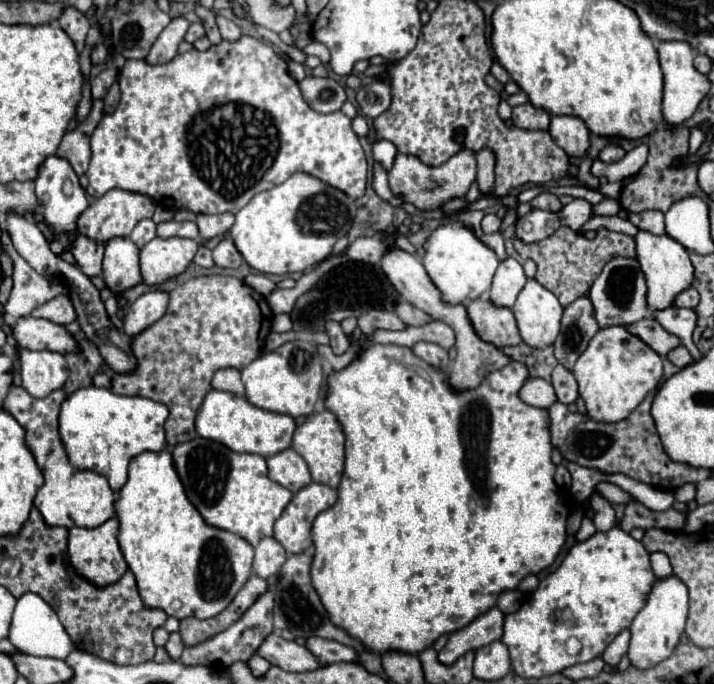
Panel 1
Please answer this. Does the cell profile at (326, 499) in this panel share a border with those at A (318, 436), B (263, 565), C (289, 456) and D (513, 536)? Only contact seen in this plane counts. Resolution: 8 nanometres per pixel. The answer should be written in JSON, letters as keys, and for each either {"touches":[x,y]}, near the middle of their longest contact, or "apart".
{"A":{"touches":[324,484]},"B":{"touches":[280,544]},"C":{"touches":[302,487]},"D":{"touches":[321,512]}}

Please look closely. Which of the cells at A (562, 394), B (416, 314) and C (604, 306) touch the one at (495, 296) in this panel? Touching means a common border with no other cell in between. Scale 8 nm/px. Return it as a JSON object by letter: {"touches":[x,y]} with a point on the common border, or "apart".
{"A":"apart","B":"apart","C":"apart"}

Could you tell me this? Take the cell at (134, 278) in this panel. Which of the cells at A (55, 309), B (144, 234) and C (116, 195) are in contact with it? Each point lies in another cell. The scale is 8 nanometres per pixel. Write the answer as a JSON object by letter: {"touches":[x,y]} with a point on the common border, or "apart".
{"A":"apart","B":{"touches":[134,243]},"C":{"touches":[116,236]}}

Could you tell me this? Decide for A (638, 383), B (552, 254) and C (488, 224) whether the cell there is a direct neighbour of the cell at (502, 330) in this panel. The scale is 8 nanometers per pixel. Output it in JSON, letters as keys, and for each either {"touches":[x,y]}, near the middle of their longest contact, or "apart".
{"A":"apart","B":"apart","C":"apart"}

